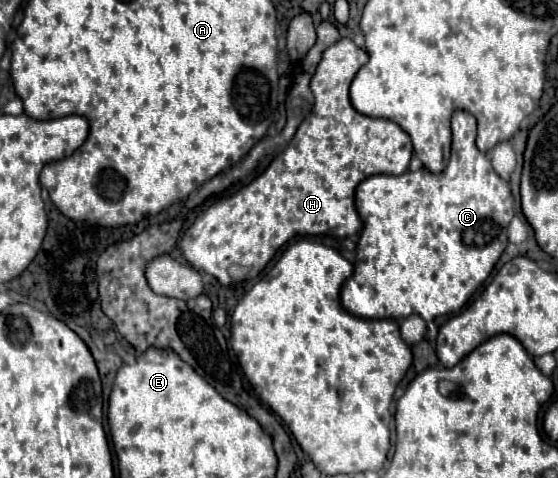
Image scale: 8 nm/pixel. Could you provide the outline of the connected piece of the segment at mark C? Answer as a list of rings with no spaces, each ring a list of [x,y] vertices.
[[[454,111],[452,113],[452,151],[450,151],[450,161],[448,161],[448,165],[444,167],[442,173],[434,175],[434,173],[426,171],[426,169],[420,169],[416,173],[408,171],[408,173],[402,173],[402,175],[372,175],[372,177],[364,179],[356,187],[356,211],[358,211],[358,215],[362,219],[364,229],[362,229],[362,235],[360,235],[358,247],[356,247],[354,273],[344,283],[342,293],[340,293],[340,303],[348,313],[352,313],[356,317],[362,317],[362,319],[406,319],[408,315],[416,313],[422,319],[432,321],[434,317],[450,315],[450,313],[460,311],[468,303],[468,299],[480,289],[480,285],[488,279],[488,275],[492,273],[496,261],[500,259],[502,251],[508,245],[506,231],[508,231],[510,219],[514,217],[514,199],[512,199],[508,183],[492,169],[490,159],[484,153],[478,151],[474,141],[476,141],[476,119],[468,111]]]

